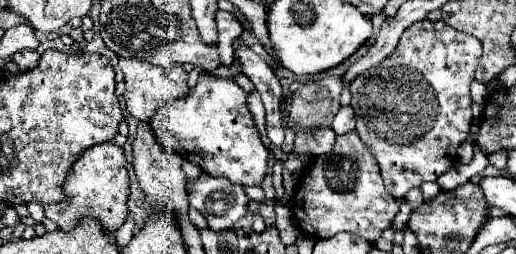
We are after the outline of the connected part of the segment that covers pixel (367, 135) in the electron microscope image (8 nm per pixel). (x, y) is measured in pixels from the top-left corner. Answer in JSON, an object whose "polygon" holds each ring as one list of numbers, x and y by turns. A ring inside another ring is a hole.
{"polygon":[[443,19,419,21,403,31,395,51,379,63,377,69,361,73,351,85,351,107,357,117,357,133,369,147,381,167,387,191,395,199,403,199,411,189,425,181,435,181,457,161,457,149,467,139,471,127,471,97,469,85,481,57,477,37,449,27]]}

